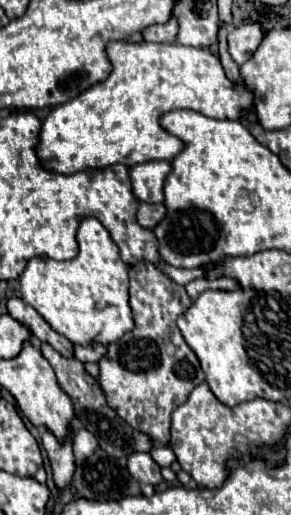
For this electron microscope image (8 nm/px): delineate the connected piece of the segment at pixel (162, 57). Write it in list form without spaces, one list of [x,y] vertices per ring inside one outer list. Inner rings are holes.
[[[111,41],[107,55],[113,65],[111,75],[73,101],[55,107],[43,121],[37,155],[45,169],[71,175],[117,163],[133,167],[153,159],[171,161],[185,143],[161,129],[159,119],[165,113],[193,109],[215,119],[241,119],[253,111],[253,91],[243,81],[233,83],[209,49]]]

